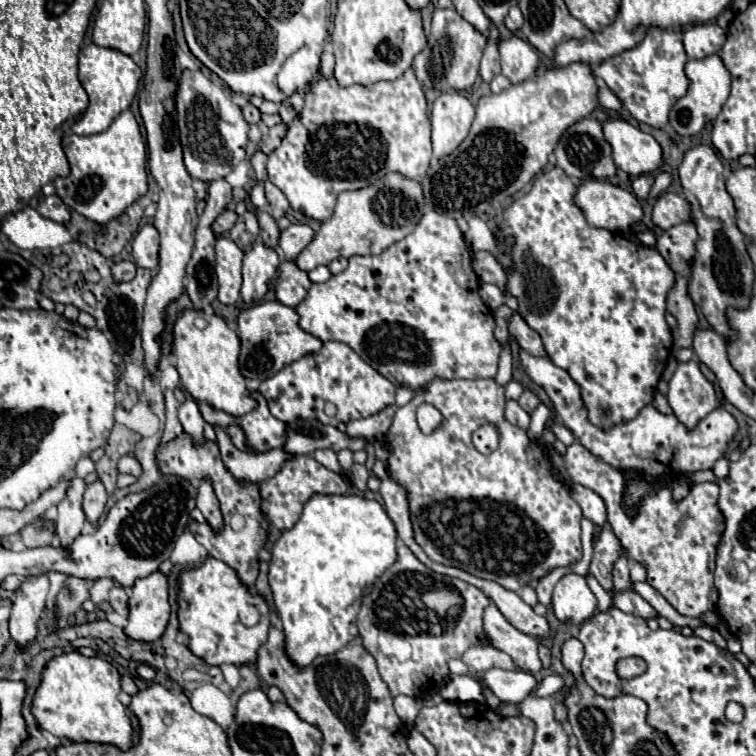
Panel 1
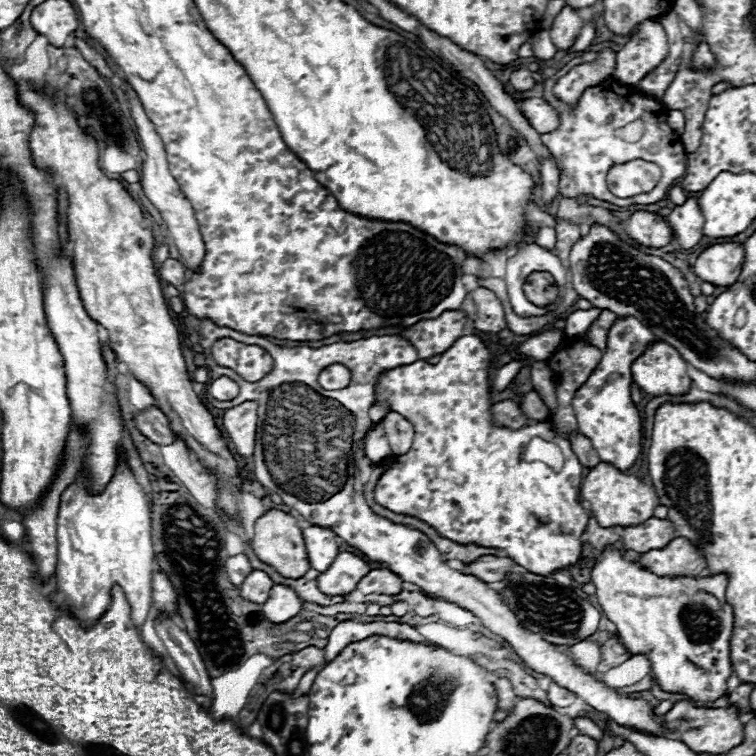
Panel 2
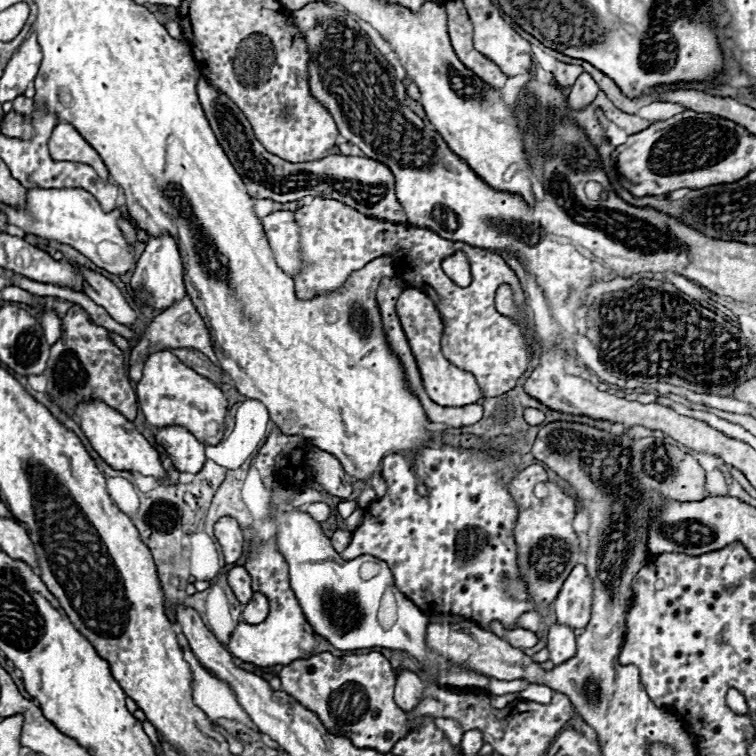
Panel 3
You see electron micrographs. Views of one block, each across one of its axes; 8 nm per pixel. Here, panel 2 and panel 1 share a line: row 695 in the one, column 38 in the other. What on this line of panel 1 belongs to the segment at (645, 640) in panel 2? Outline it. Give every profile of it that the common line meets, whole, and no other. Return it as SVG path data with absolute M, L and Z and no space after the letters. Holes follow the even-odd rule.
M78 650L54 656L42 670L40 686L34 692L30 712L42 730L58 738L74 742L106 742L122 750L132 746L132 724L126 716L126 706L118 700L120 674L102 660L82 656Z

